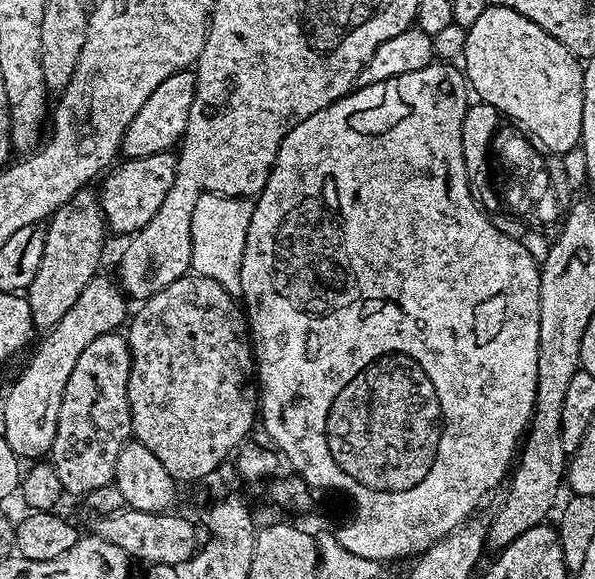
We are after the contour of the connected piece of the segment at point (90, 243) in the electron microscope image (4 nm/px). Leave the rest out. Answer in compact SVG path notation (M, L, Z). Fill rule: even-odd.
M89 186L80 189L46 223L43 257L35 278L25 292L31 306L32 322L38 331L52 329L71 310L71 305L100 271L107 227L98 193L91 189Z

